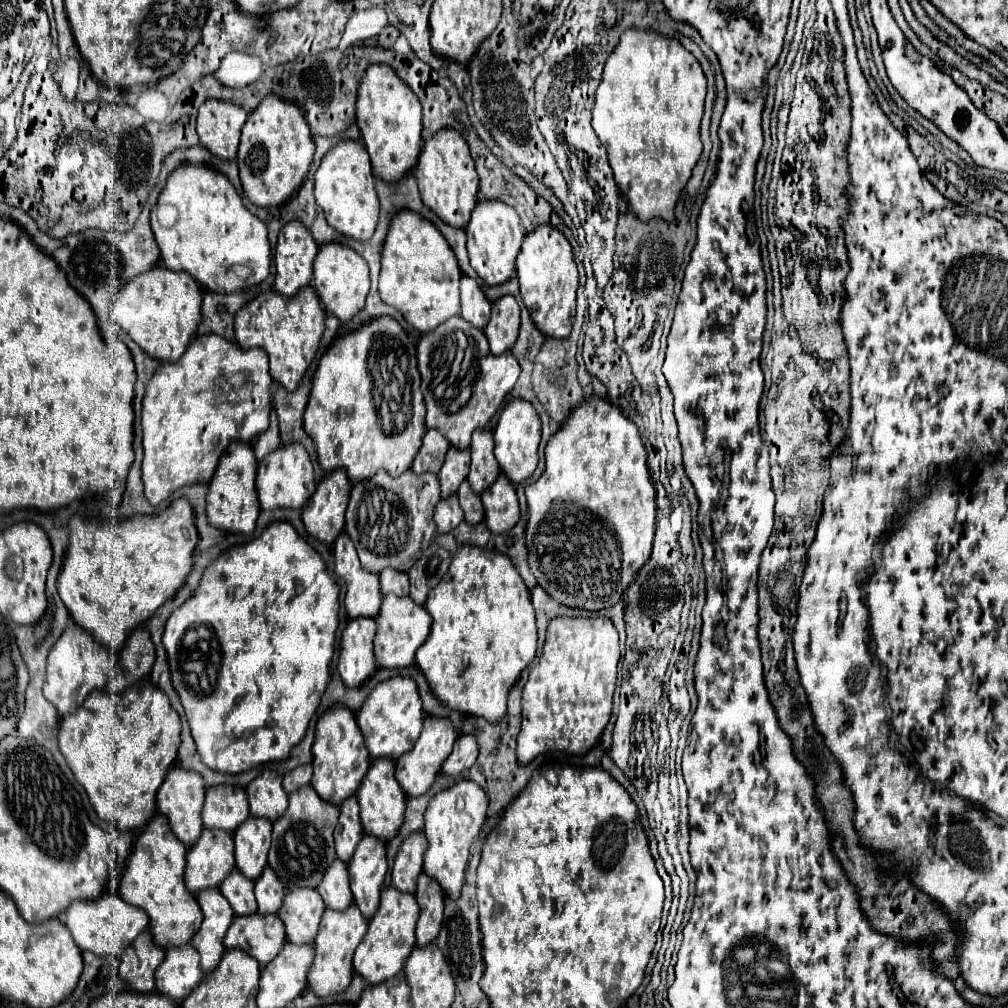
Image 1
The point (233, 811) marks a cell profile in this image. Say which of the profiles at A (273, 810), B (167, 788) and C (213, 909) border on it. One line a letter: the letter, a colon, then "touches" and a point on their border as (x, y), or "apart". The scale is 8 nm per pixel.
A: touches (247, 801)
B: touches (202, 809)
C: apart

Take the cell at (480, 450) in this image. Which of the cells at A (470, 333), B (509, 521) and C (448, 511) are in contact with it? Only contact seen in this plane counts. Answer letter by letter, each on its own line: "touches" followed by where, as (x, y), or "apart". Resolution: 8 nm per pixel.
A: touches (472, 434)
B: touches (492, 484)
C: apart

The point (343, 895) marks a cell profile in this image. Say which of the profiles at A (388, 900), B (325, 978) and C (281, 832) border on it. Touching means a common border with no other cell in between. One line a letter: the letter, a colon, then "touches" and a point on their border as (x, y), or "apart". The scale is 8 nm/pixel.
A: apart
B: touches (339, 909)
C: touches (324, 872)

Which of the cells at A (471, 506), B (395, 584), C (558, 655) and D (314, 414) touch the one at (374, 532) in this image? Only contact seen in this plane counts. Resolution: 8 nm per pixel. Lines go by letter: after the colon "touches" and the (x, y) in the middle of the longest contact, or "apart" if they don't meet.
A: apart
B: touches (394, 569)
C: apart
D: touches (384, 471)

